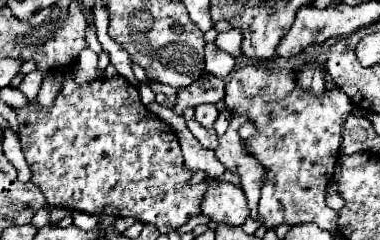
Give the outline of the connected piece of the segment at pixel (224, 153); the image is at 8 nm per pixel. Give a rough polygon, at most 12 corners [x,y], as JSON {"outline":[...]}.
{"outline":[[233,113],[215,155],[241,177],[251,219],[257,213],[265,169],[241,145],[237,129],[249,121]]}

